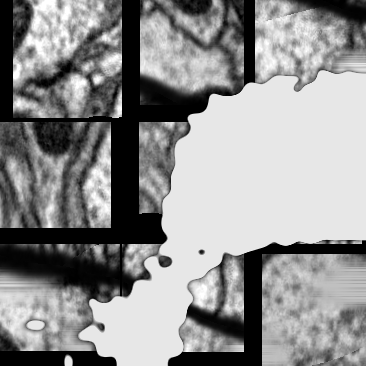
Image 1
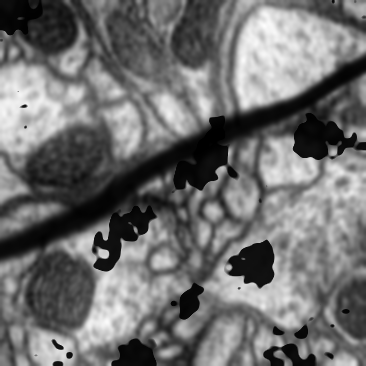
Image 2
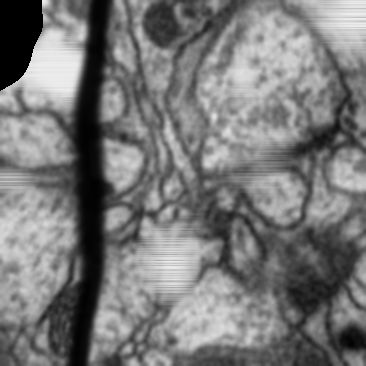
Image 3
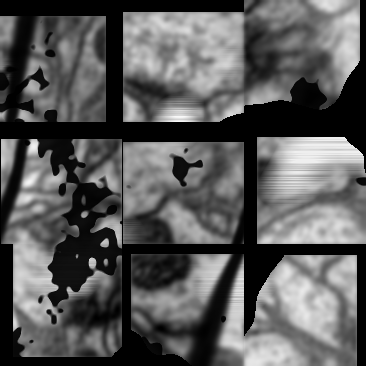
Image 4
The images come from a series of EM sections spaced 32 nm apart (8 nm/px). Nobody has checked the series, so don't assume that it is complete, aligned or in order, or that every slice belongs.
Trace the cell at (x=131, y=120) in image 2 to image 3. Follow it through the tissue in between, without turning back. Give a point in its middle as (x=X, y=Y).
(x=107, y=105)

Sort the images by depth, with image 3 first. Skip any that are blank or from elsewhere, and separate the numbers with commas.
3, 4, 1, 2

